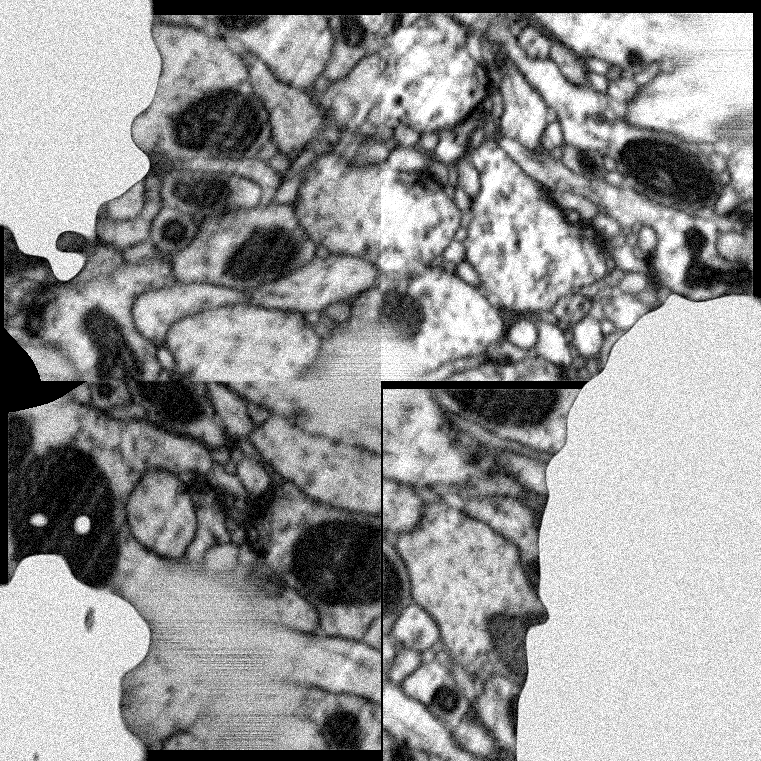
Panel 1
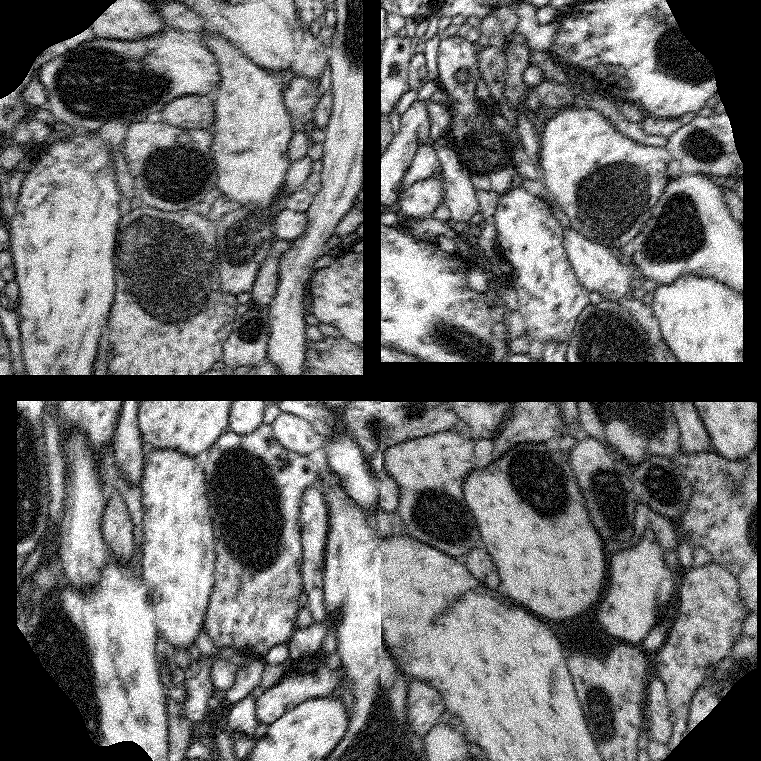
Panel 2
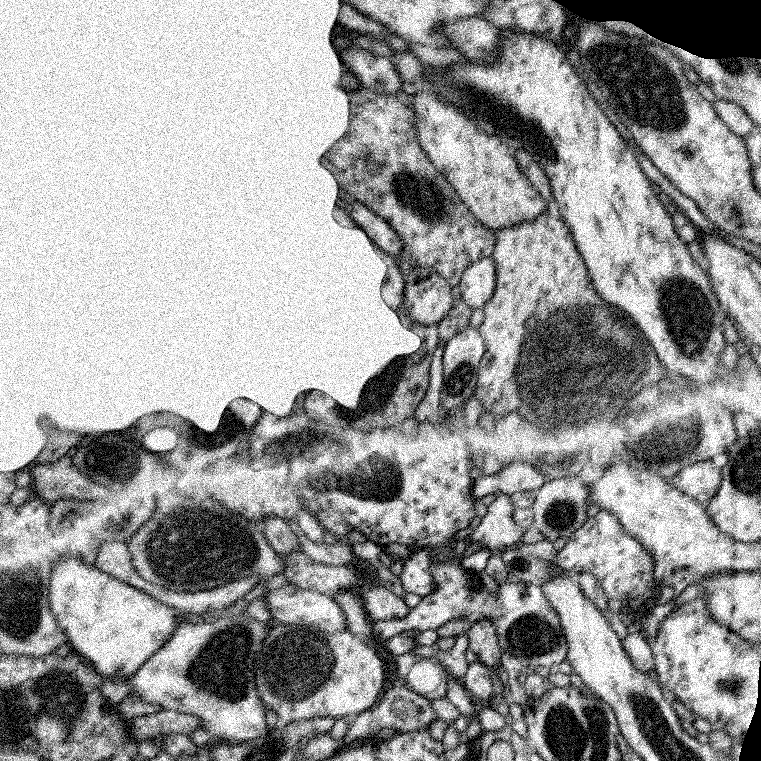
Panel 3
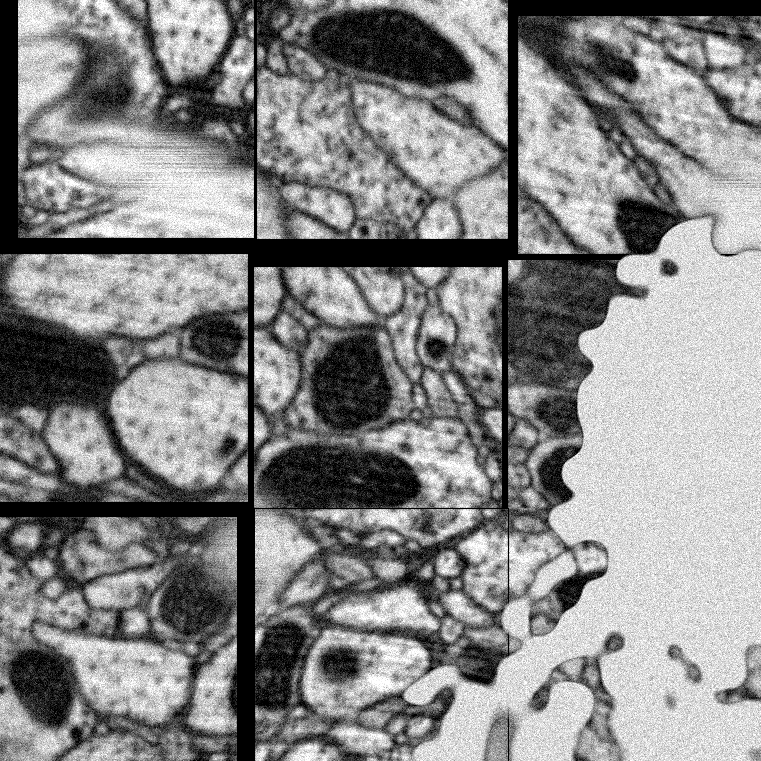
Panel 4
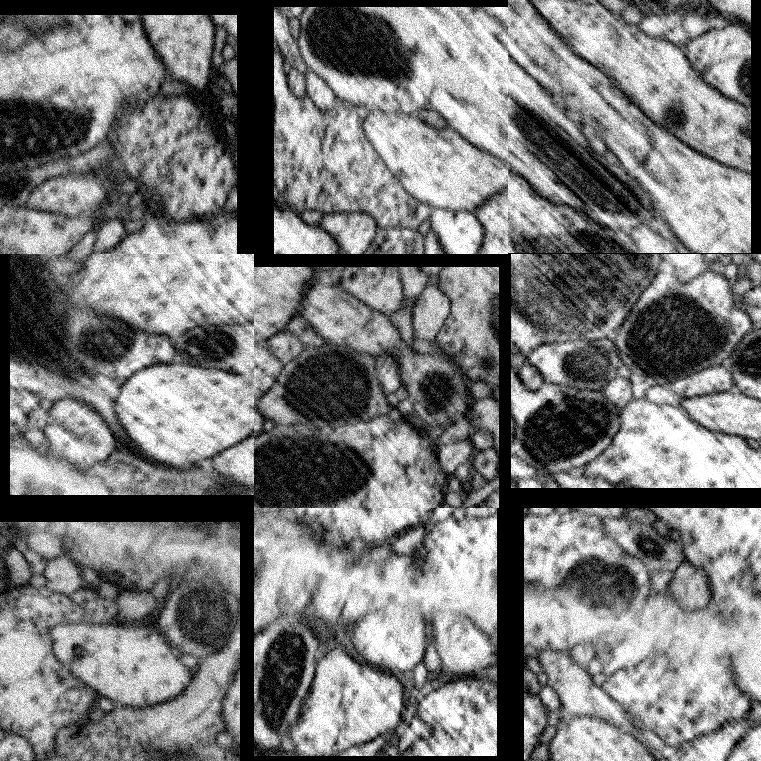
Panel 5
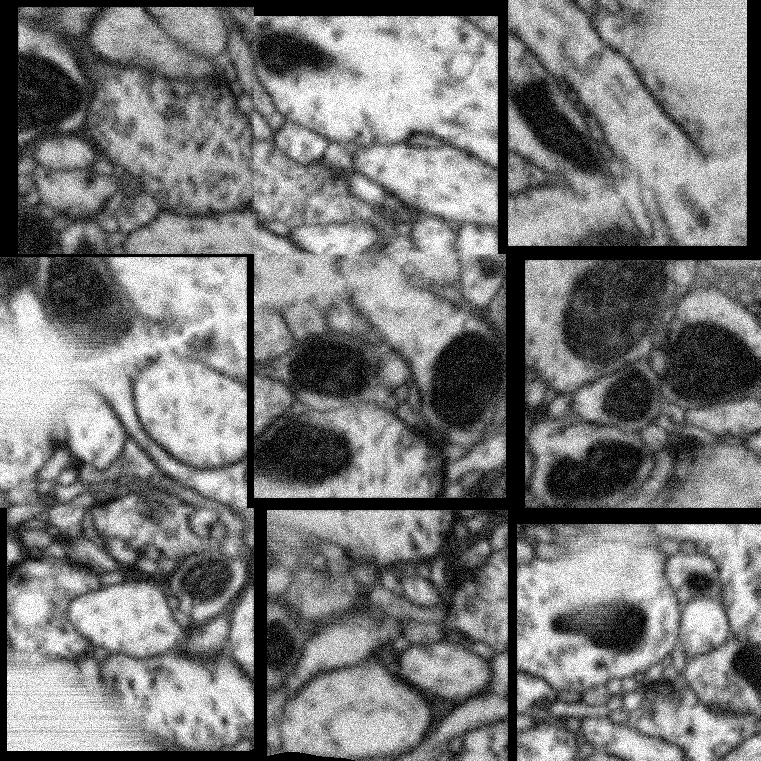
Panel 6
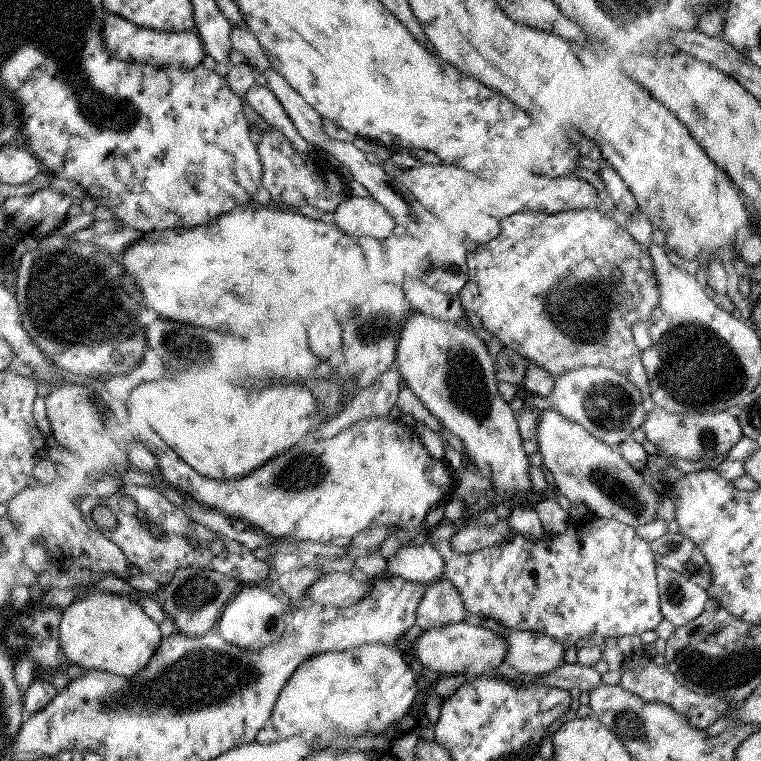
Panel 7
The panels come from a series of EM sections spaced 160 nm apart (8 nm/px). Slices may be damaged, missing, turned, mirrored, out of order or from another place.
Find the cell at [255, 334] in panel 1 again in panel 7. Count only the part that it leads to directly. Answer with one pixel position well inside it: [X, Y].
[114, 634]

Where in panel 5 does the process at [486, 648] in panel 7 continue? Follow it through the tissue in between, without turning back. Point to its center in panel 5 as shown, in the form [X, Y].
[396, 640]

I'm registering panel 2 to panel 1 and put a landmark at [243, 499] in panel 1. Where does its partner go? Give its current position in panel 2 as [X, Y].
[253, 662]

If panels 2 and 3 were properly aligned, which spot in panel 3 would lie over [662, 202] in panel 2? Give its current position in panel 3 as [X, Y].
[260, 693]

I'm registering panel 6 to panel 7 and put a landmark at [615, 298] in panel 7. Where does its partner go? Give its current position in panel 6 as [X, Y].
[641, 306]

